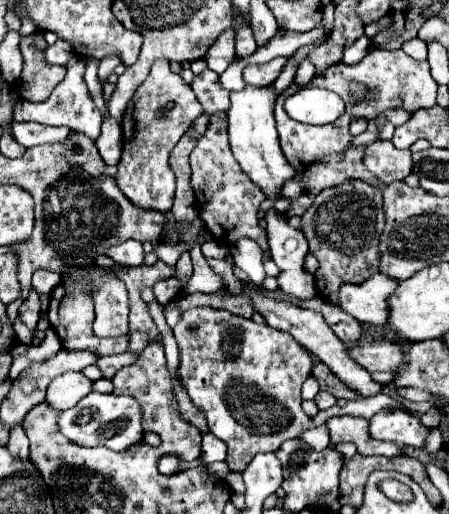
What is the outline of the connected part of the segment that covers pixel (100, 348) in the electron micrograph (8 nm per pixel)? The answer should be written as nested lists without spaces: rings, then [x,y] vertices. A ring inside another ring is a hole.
[[[62,282],[54,292],[50,294],[50,308],[48,308],[48,320],[54,332],[58,334],[62,348],[68,352],[88,350],[96,356],[110,356],[110,354],[124,354],[128,348],[128,336],[120,338],[98,338],[92,332],[94,324],[94,304],[92,298],[86,294],[84,284],[80,282]]]

